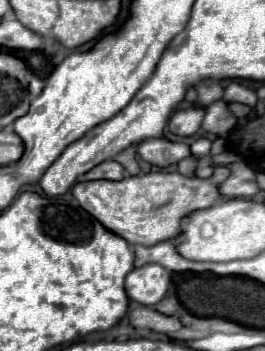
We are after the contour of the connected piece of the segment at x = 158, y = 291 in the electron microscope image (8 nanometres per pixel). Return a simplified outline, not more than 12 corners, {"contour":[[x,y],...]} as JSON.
{"contour":[[160,264],[134,268],[124,282],[130,300],[152,306],[170,286]]}

